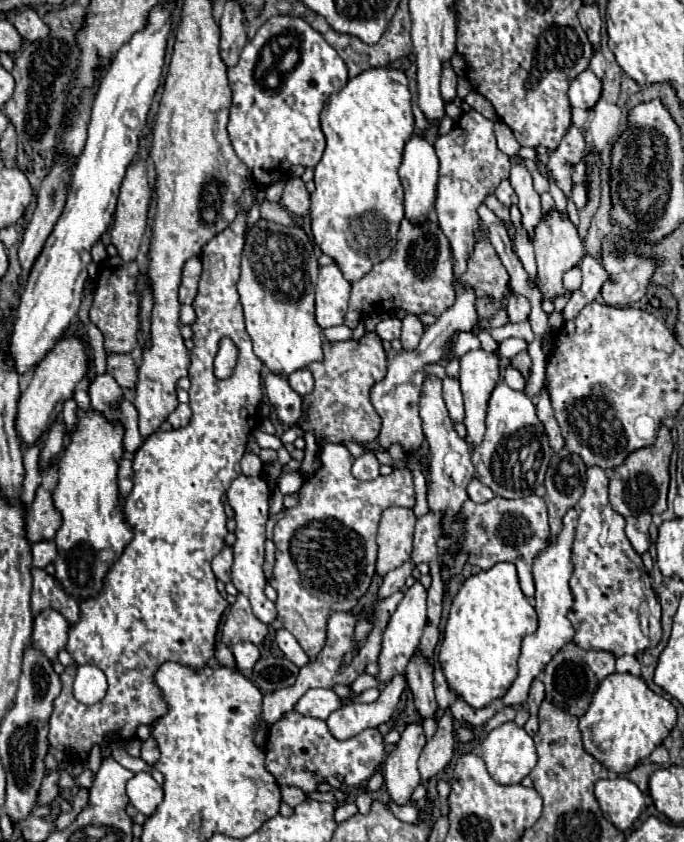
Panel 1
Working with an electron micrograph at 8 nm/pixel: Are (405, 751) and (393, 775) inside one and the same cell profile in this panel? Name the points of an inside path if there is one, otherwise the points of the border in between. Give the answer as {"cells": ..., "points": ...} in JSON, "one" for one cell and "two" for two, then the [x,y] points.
{"cells":"one","points":[[395,758]]}

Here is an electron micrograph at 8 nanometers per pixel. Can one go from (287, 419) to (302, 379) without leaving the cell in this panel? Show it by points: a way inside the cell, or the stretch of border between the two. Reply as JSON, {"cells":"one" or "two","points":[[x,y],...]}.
{"cells":"two","points":[[288,376],[288,381],[290,382],[292,389],[294,389],[296,393],[299,393],[303,398]]}

